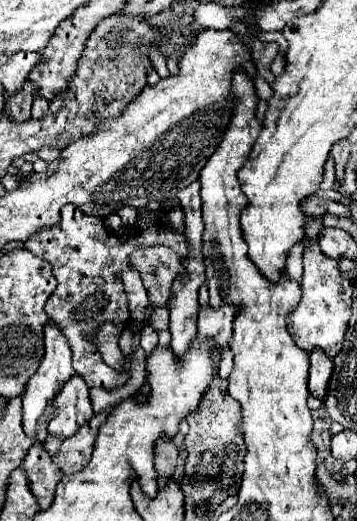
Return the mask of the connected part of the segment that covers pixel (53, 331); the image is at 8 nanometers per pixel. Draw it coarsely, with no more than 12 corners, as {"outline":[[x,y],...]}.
{"outline":[[56,322],[44,324],[44,358],[22,396],[24,432],[72,378],[72,352]]}

